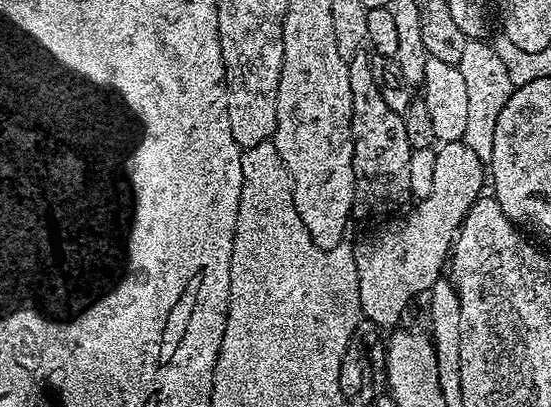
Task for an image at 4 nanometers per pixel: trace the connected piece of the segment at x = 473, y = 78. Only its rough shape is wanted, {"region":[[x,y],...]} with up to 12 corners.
{"region":[[486,40],[457,67],[468,92],[461,142],[492,160],[496,120],[516,82]]}

